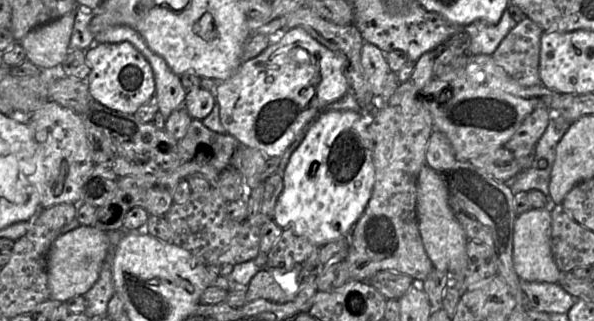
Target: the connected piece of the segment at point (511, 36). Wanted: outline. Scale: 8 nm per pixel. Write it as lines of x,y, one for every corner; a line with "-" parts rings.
525,18
509,31
492,54
496,64
521,86
541,84
539,61
543,32
537,23

